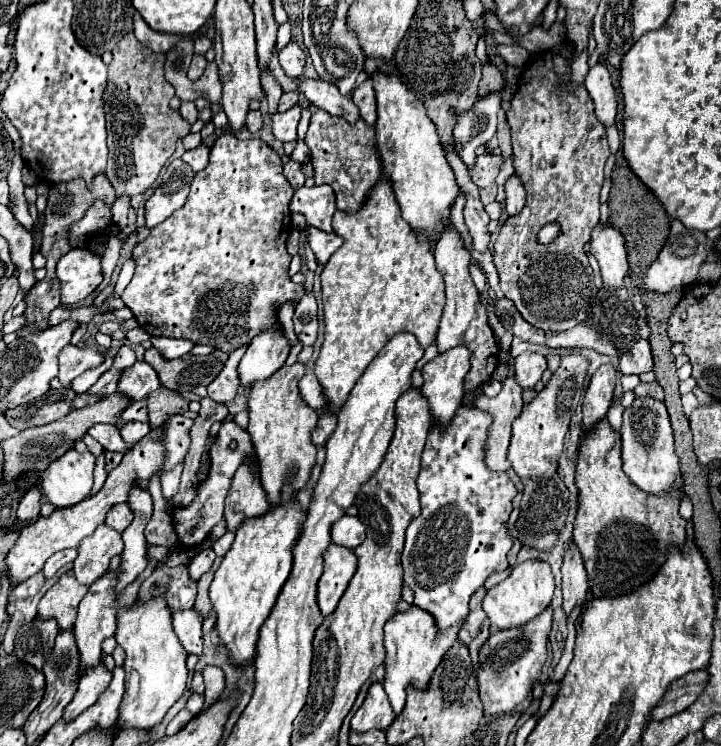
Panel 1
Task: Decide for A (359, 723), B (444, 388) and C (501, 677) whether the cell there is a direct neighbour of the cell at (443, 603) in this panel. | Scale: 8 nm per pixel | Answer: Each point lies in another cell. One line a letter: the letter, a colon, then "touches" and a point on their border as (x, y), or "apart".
A: apart
B: touches (452, 417)
C: apart

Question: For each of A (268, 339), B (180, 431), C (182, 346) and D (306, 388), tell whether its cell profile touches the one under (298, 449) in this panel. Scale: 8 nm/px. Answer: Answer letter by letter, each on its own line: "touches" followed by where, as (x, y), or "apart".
A: touches (267, 378)
B: apart
C: apart
D: touches (303, 398)

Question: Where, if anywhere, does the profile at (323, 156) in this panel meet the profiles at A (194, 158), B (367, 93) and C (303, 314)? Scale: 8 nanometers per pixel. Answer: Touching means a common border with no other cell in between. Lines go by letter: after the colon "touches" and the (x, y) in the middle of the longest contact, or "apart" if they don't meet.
A: apart
B: touches (365, 122)
C: apart

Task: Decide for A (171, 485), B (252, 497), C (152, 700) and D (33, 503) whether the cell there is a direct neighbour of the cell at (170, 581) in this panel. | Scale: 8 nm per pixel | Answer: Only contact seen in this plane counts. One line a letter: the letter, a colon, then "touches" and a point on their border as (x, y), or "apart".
A: apart
B: apart
C: touches (158, 596)
D: apart

